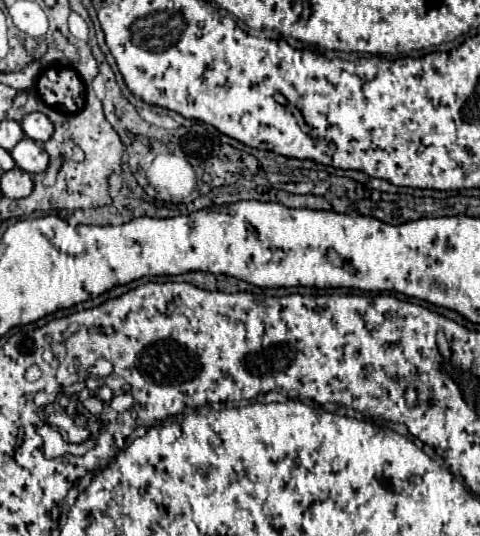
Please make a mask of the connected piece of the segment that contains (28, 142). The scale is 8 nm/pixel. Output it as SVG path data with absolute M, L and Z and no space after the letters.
M23 137L11 151L11 157L15 161L15 165L31 175L37 175L37 173L43 173L47 169L47 163L49 163L49 155L45 153L45 149L35 143L33 139L29 137Z

